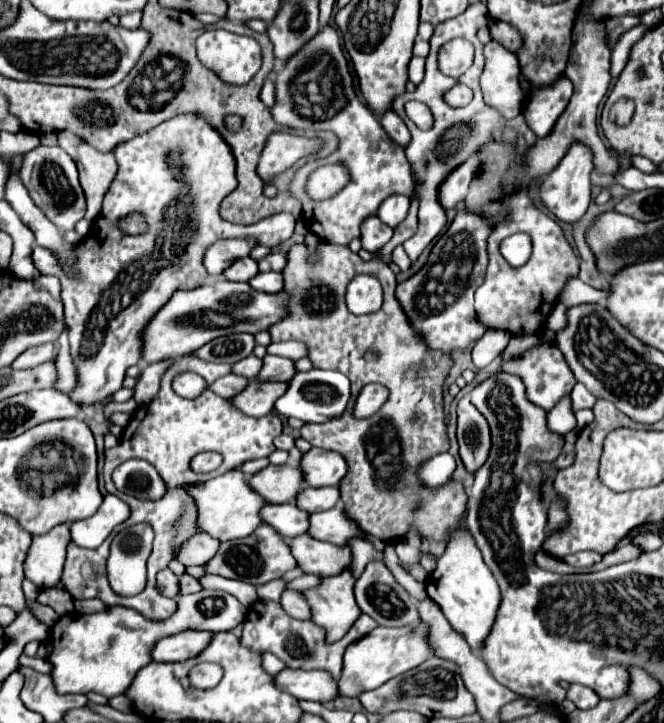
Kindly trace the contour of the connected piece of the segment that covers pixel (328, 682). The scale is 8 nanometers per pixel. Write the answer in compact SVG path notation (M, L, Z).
M283 669L275 675L277 687L281 691L311 701L329 701L337 695L337 681L325 671L303 671L303 669Z

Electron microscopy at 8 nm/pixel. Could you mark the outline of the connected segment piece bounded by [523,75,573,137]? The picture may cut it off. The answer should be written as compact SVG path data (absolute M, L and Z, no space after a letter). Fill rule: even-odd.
M565 75L557 79L557 83L549 83L549 87L541 87L541 91L531 91L529 103L525 103L523 107L523 117L527 127L537 137L549 135L553 123L567 107L571 95L573 95L573 83Z

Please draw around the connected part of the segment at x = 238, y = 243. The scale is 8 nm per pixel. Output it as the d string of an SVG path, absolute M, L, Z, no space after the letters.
M223 239L211 245L205 253L205 267L209 275L219 277L233 261L237 261L243 255L249 255L249 251L255 247L255 241L247 239Z

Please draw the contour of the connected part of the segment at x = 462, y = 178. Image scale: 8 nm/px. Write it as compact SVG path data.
M479 157L467 159L463 165L459 165L443 181L441 191L439 191L439 201L443 201L441 205L451 209L451 207L457 207L457 205L465 203L465 195L469 191L469 183L473 183L475 175L481 175L481 159Z

